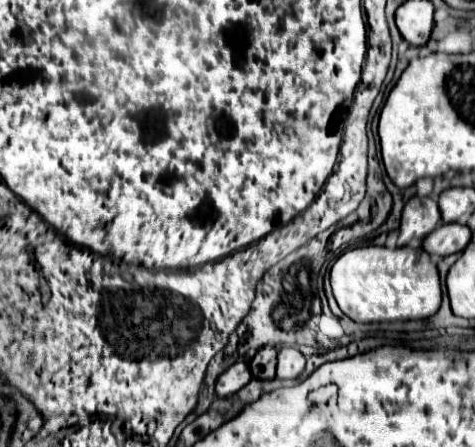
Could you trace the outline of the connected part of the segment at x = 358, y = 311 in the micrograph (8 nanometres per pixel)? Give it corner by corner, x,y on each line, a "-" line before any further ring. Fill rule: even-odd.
358,247
346,251
330,271
330,283
338,307
356,323
426,319
432,317
442,301
438,269
430,255
420,247

